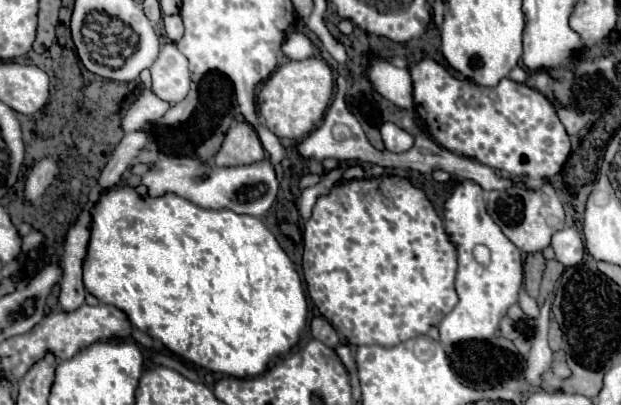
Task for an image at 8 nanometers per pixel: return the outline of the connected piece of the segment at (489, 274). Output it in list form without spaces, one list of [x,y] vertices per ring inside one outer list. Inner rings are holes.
[[[457,182],[451,196],[445,202],[445,230],[457,244],[459,268],[455,278],[455,290],[459,294],[459,304],[447,314],[439,324],[439,334],[443,344],[457,344],[465,340],[487,340],[491,338],[501,318],[507,314],[509,306],[517,304],[519,290],[523,286],[523,252],[499,230],[499,224],[487,214],[485,190],[477,182]],[[483,244],[491,252],[487,266],[481,266],[473,258],[473,248]]]

